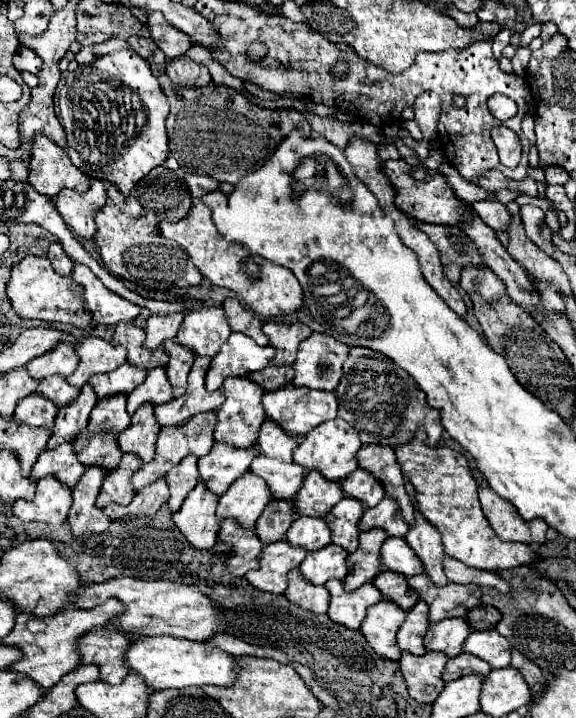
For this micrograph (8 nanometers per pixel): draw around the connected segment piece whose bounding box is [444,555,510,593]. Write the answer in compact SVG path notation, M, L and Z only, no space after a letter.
M444 557L444 573L452 583L460 583L460 585L480 585L480 587L492 587L500 593L508 593L510 591L510 583L506 579L502 579L498 573L490 573L490 571L480 571L480 569L472 569L464 563L460 563L458 559L452 557Z

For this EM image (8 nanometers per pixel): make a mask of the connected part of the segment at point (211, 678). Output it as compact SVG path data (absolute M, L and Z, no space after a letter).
M168 635L138 637L128 649L128 667L144 677L152 689L184 689L184 687L232 687L240 671L236 657L210 645L188 639L176 639Z

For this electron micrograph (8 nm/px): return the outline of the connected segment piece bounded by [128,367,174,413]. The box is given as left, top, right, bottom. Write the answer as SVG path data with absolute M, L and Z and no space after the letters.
M156 367L148 371L148 377L144 379L144 383L140 383L140 387L136 387L132 395L128 395L128 411L134 413L146 401L160 405L172 399L174 395L172 395L172 385L168 383L168 375L164 375L164 367Z

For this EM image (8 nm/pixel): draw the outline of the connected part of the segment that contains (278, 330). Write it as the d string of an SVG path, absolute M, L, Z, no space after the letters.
M266 321L262 331L270 339L270 345L278 349L272 359L272 365L292 365L300 341L312 333L312 329L304 323L276 323L276 321Z

